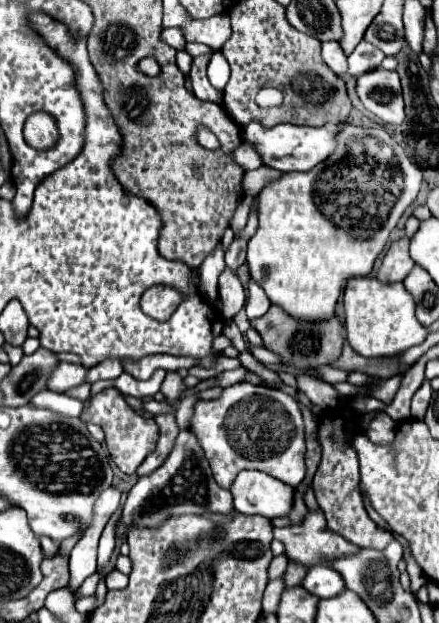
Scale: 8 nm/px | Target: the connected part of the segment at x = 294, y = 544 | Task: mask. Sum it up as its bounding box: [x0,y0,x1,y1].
[273,511,361,569]

